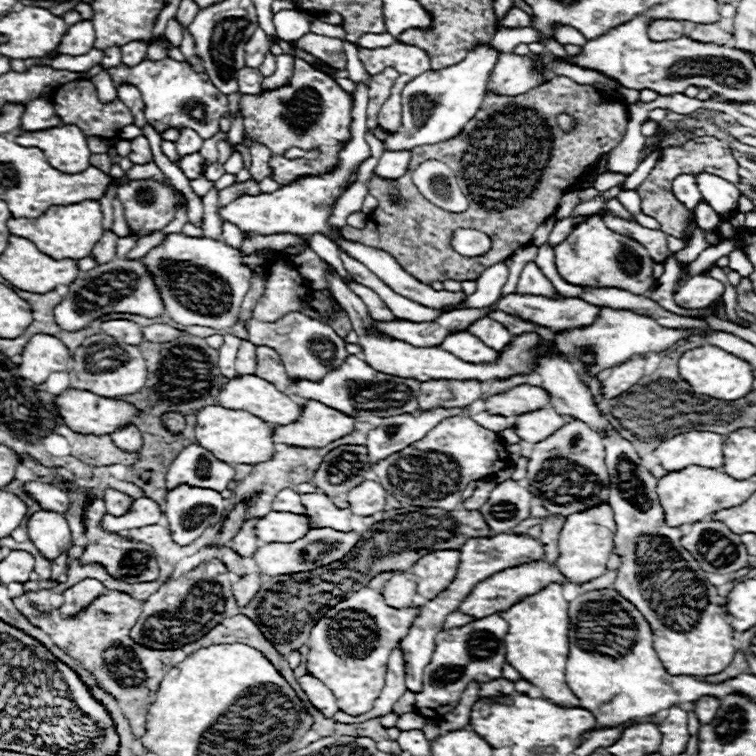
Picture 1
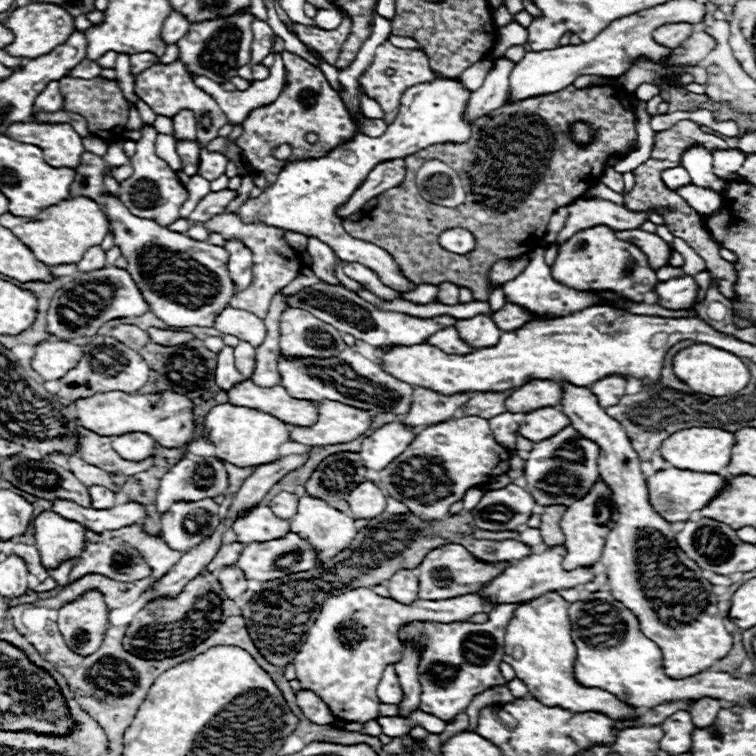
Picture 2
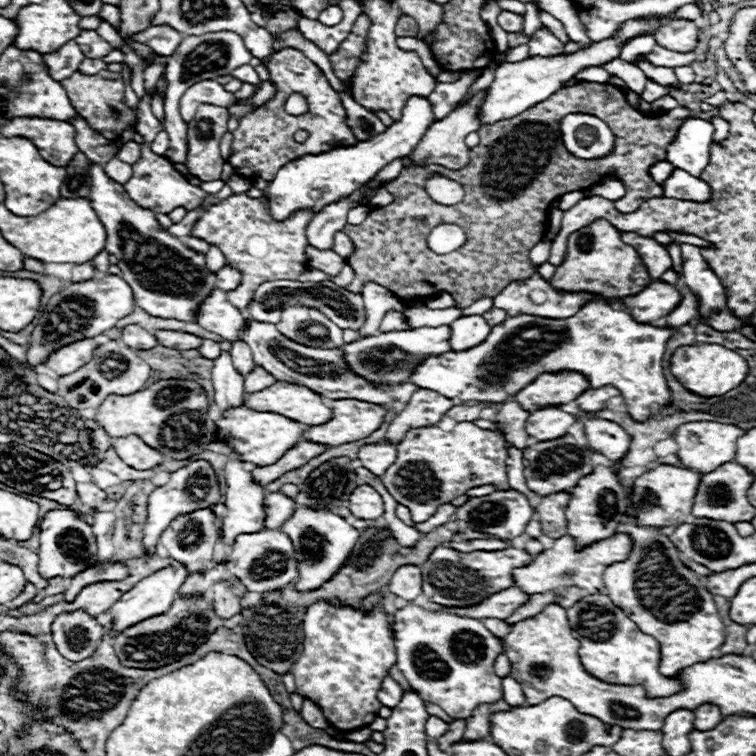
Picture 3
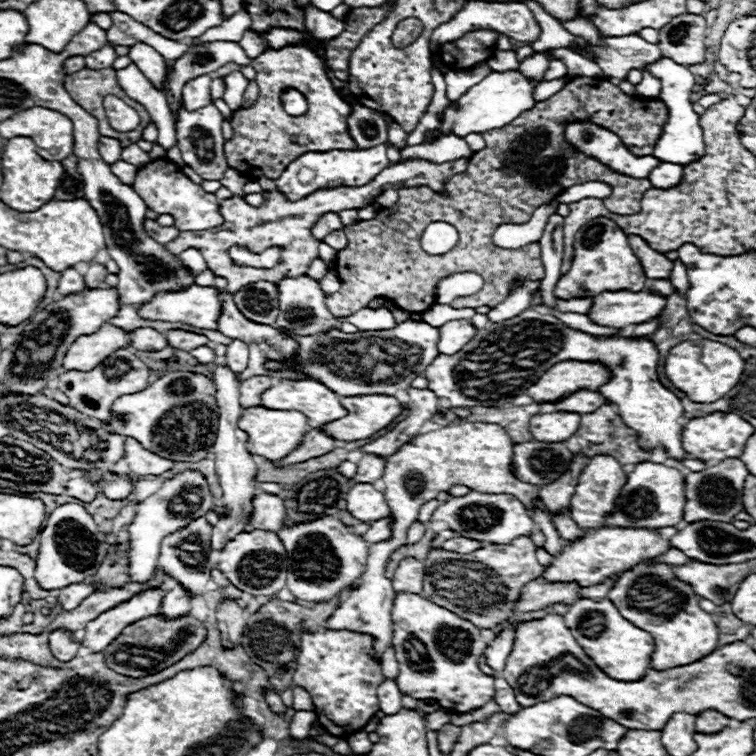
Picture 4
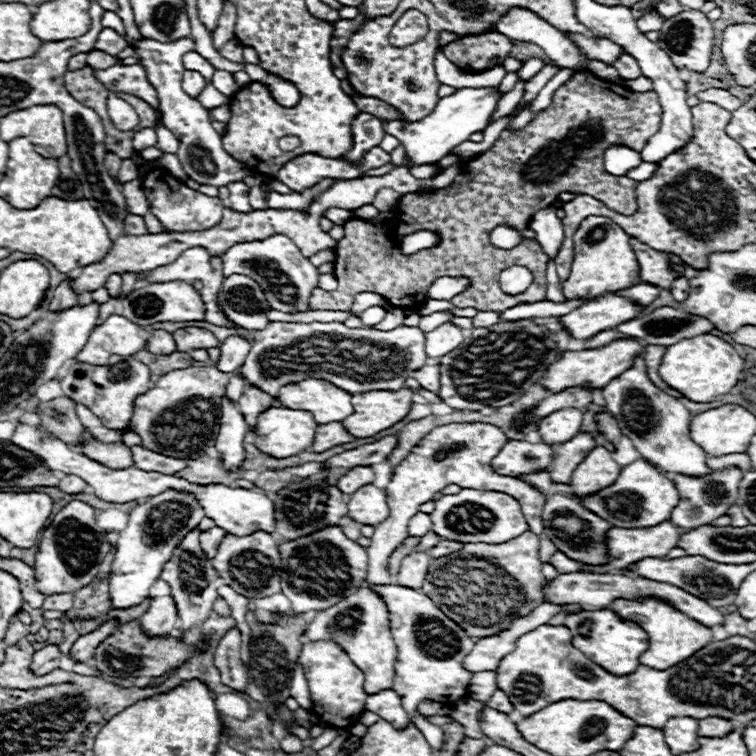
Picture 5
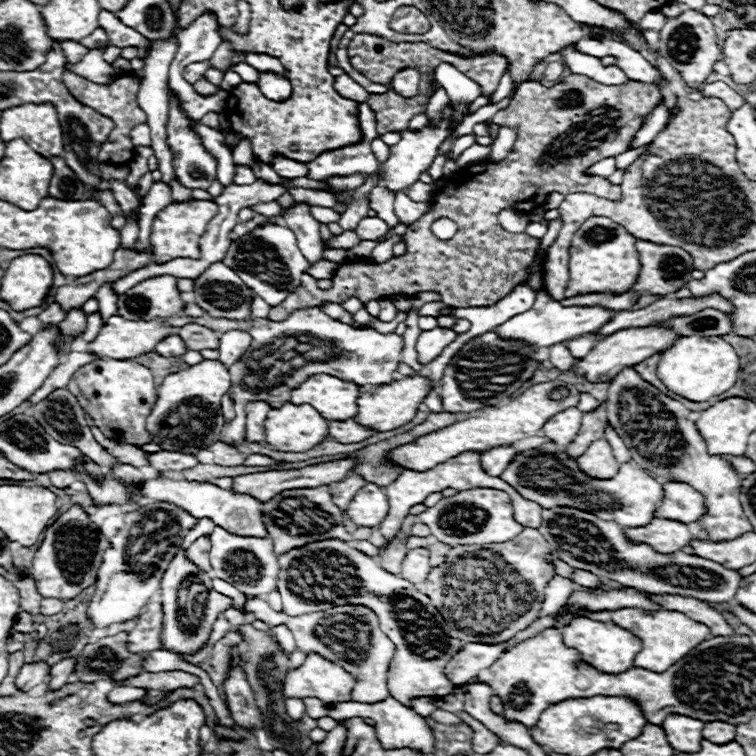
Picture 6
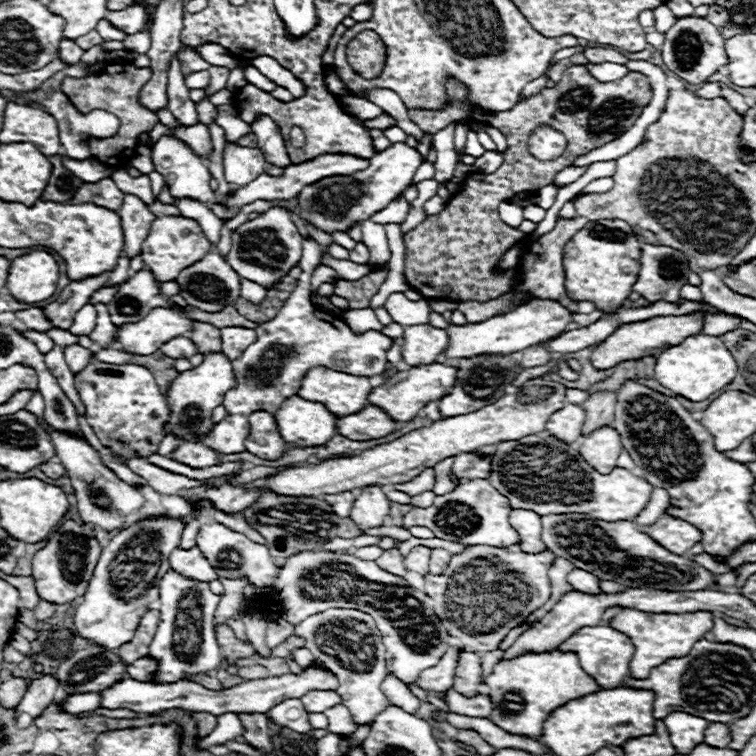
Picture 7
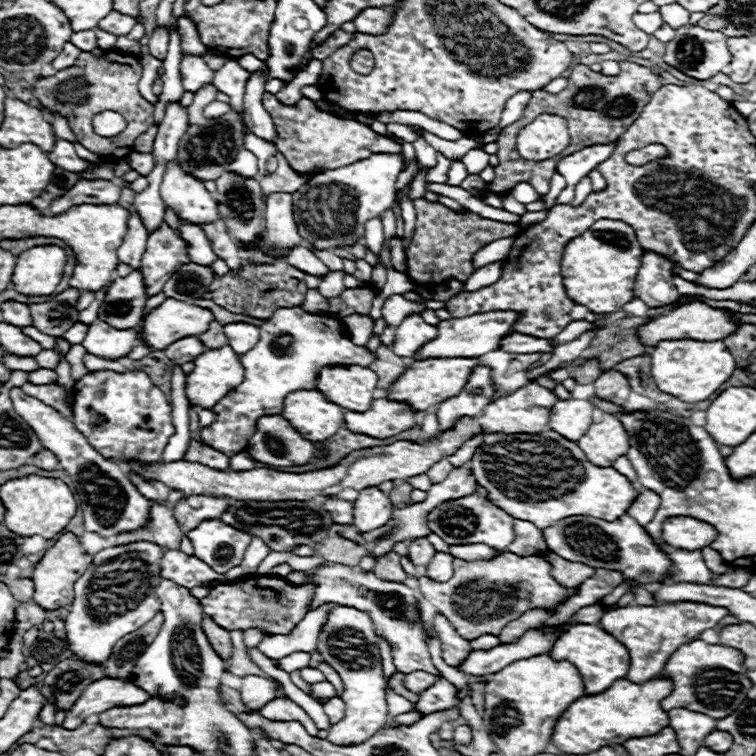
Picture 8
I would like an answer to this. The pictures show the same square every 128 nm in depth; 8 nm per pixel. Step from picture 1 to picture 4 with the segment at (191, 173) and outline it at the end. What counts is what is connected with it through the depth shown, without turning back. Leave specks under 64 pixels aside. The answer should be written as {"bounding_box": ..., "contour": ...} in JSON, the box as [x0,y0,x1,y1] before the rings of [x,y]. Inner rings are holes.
{"bounding_box":[166,42,250,120],"contour":[[[206,42],[206,44],[190,44],[188,54],[172,62],[172,72],[168,76],[166,100],[172,110],[174,120],[178,120],[178,108],[182,98],[182,88],[190,80],[212,74],[224,64],[234,62],[238,66],[250,64],[250,58],[242,50],[238,42]]]}

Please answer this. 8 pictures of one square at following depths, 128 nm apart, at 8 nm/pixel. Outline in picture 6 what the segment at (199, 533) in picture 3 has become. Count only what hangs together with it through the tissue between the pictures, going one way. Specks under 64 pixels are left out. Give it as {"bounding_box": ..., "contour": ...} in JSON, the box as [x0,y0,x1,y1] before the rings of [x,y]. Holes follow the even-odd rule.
{"bounding_box":[160,548,230,654],"contour":[[[184,548],[174,556],[168,570],[164,572],[160,590],[162,590],[162,608],[164,608],[162,642],[166,644],[166,648],[174,648],[176,652],[182,654],[192,654],[202,644],[206,644],[214,620],[222,610],[230,608],[230,600],[212,588],[212,578],[186,558]]]}

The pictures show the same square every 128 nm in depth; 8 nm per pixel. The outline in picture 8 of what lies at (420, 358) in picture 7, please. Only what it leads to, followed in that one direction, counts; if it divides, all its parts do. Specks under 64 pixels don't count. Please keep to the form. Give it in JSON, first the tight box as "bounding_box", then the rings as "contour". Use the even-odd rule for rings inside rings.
{"bounding_box":[392,314,436,358],"contour":[[[412,314],[400,326],[396,326],[396,342],[392,350],[396,356],[412,358],[424,344],[428,344],[436,336],[436,326],[430,326],[420,316]]]}

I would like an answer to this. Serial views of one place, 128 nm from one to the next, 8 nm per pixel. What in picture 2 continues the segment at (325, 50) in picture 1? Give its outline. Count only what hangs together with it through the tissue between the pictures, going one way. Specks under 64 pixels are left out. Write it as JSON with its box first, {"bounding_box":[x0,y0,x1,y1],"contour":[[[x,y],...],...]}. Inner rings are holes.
{"bounding_box":[294,10,350,64],"contour":[[[341,10],[341,14],[344,17],[342,24],[336,28],[336,30],[322,30],[322,28],[310,28],[310,26],[302,26],[302,24],[294,24],[294,32],[296,36],[312,50],[320,52],[322,58],[328,62],[328,64],[336,64],[338,60],[338,54],[340,54],[340,48],[350,32],[350,18],[348,14]]]}

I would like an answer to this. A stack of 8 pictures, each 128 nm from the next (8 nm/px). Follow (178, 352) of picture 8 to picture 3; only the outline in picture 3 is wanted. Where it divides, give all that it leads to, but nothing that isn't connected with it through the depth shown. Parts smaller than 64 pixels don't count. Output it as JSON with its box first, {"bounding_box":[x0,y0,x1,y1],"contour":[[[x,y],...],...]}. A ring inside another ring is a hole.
{"bounding_box":[122,324,158,350],"contour":[[[130,324],[122,330],[122,342],[134,350],[148,350],[158,344],[158,340],[148,330],[144,330],[136,324]]]}

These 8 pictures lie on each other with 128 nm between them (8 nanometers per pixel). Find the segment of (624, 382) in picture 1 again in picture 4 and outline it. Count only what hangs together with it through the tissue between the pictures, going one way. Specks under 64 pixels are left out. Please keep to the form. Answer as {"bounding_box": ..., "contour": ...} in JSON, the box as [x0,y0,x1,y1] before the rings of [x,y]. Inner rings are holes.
{"bounding_box":[554,390,608,414],"contour":[[[580,390],[580,392],[564,398],[564,400],[554,402],[554,406],[560,408],[560,410],[566,410],[566,412],[580,412],[580,414],[584,414],[584,412],[592,412],[592,410],[600,408],[606,402],[608,402],[606,396],[602,396],[600,392]]]}

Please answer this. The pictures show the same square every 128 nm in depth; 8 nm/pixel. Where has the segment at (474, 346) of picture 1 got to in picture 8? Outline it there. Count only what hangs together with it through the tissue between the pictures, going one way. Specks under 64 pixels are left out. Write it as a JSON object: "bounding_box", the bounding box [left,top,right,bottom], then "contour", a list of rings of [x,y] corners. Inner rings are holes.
{"bounding_box":[202,306,376,456],"contour":[[[302,306],[278,308],[272,318],[260,326],[260,342],[240,356],[244,366],[244,382],[216,404],[218,420],[202,428],[202,442],[227,456],[246,449],[250,436],[256,432],[256,418],[280,414],[284,398],[296,390],[312,390],[316,372],[324,366],[362,366],[368,368],[376,360],[376,352],[356,346],[340,320],[328,314],[310,314]]]}

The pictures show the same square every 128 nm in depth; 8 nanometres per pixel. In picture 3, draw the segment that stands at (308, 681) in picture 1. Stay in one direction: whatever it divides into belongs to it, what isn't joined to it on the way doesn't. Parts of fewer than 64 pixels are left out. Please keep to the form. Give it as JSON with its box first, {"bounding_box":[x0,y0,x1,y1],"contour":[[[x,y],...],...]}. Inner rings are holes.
{"bounding_box":[300,698,328,728],"contour":[[[306,698],[306,700],[302,702],[300,714],[302,714],[302,718],[304,718],[308,724],[312,724],[312,728],[328,728],[328,720],[324,718],[324,714],[322,714],[322,710],[320,710],[320,706],[318,706],[316,702],[312,702],[312,700]]]}

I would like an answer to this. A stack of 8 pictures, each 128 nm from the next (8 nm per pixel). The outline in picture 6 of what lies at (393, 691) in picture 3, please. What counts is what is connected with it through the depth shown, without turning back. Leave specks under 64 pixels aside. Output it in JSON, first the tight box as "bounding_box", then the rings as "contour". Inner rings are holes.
{"bounding_box":[328,696,434,754],"contour":[[[388,696],[388,700],[376,702],[376,704],[362,704],[362,702],[341,702],[331,706],[328,716],[341,721],[350,718],[372,718],[374,726],[376,726],[376,734],[378,740],[382,742],[384,748],[418,748],[424,754],[430,754],[434,750],[434,736],[430,732],[430,728],[426,726],[424,718],[420,714],[416,714],[414,710],[402,706],[396,698]]]}

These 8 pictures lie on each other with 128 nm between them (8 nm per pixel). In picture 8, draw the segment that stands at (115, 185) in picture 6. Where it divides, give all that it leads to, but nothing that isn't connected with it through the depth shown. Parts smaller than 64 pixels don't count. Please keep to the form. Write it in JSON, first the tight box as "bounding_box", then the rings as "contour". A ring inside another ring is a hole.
{"bounding_box":[118,208,148,268],"contour":[[[128,208],[128,212],[130,212],[128,232],[126,232],[124,244],[118,248],[118,260],[132,266],[132,268],[140,268],[140,260],[142,260],[142,254],[146,250],[148,230],[146,230],[138,212],[134,212],[132,208]]]}

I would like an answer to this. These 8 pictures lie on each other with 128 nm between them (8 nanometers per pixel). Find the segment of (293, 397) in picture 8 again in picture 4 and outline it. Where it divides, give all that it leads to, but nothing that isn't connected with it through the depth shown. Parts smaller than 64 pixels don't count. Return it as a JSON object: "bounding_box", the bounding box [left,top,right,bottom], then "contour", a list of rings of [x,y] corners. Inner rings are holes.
{"bounding_box":[238,406,310,462],"contour":[[[254,406],[242,412],[238,426],[248,434],[248,452],[252,452],[254,456],[262,456],[270,462],[282,460],[284,456],[288,456],[288,452],[292,452],[292,448],[300,446],[300,440],[304,438],[304,434],[310,430],[308,420],[302,412],[294,412],[294,410],[268,410],[262,406]]]}

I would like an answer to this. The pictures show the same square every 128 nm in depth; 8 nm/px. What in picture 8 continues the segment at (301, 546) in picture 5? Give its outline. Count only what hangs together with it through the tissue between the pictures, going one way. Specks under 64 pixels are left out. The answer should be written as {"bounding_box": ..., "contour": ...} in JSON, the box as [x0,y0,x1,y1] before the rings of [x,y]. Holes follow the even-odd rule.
{"bounding_box":[304,564,438,674],"contour":[[[324,564],[314,570],[308,570],[306,574],[312,574],[312,578],[306,580],[304,584],[314,584],[314,594],[308,610],[320,608],[322,604],[338,604],[338,606],[352,606],[364,610],[374,620],[376,636],[384,638],[390,644],[392,660],[398,672],[402,674],[410,674],[416,670],[438,672],[432,664],[426,646],[426,630],[432,630],[432,620],[426,620],[422,616],[420,594],[414,588],[402,582],[382,580],[374,572],[362,572],[360,568],[350,568],[344,564]]]}

